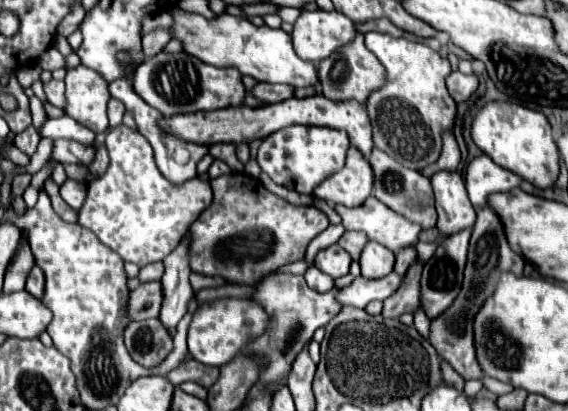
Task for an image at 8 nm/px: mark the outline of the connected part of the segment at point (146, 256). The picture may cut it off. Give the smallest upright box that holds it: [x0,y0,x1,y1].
[78,124,212,266]

